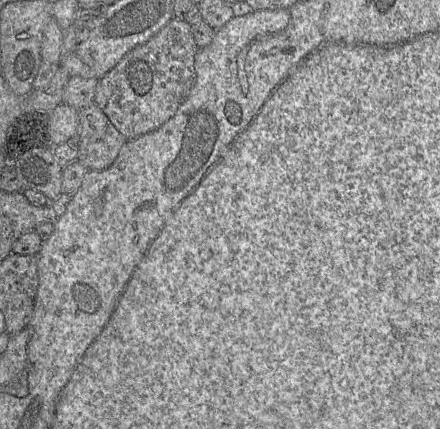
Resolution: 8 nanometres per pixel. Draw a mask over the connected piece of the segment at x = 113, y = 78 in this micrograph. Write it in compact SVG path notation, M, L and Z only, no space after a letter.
M172 18L150 40L132 49L98 79L93 102L127 140L154 131L189 95L195 81L194 58L198 49L191 25Z

